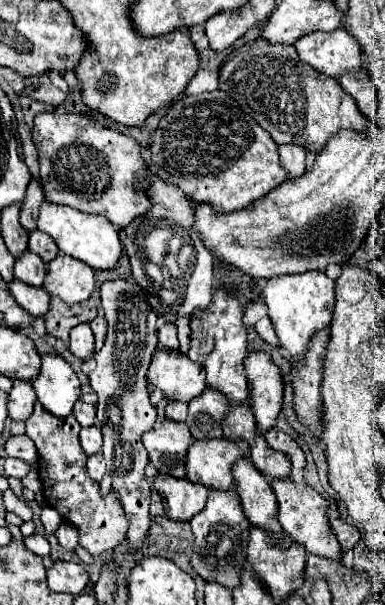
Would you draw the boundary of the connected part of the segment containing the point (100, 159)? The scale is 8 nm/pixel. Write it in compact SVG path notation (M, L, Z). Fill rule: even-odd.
M43 112L35 118L33 126L33 142L39 152L39 166L41 166L41 182L43 182L43 192L45 200L53 204L65 204L75 210L87 212L87 214L97 214L105 216L109 222L113 222L117 228L127 228L137 216L143 216L149 212L151 202L147 196L147 164L141 156L141 146L133 138L111 130L103 128L89 116L81 114L59 114L55 112ZM141 176L141 188L135 188L135 180Z

